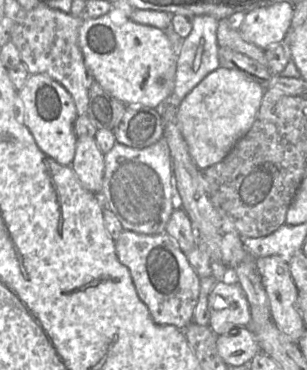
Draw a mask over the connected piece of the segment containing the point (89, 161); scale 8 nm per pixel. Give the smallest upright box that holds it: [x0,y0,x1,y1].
[71,137,104,196]

